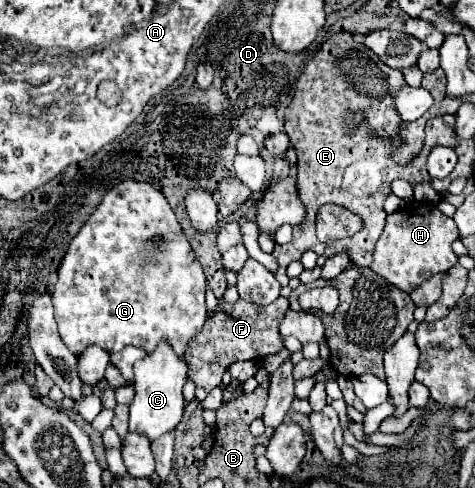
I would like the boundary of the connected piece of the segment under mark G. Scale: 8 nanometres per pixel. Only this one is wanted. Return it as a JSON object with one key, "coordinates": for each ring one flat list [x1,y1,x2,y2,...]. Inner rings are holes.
{"coordinates":[[124,180,104,194,88,222,72,238,50,296,60,338,76,356,92,344,108,352,120,352,126,346,154,352,158,340,168,340,174,352,184,356,186,344,198,334,206,320,204,290,206,278,202,264,196,260,164,194,148,182,138,184,138,190,134,190,134,180]]}

